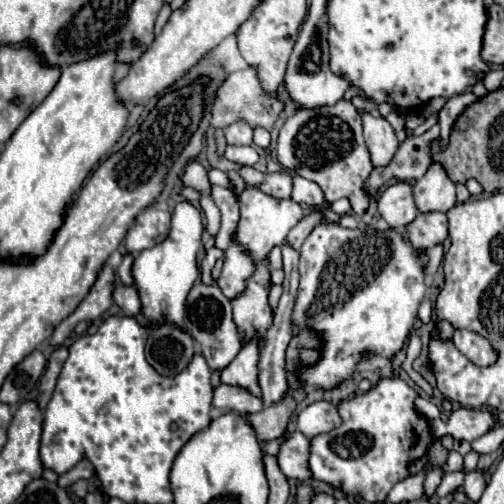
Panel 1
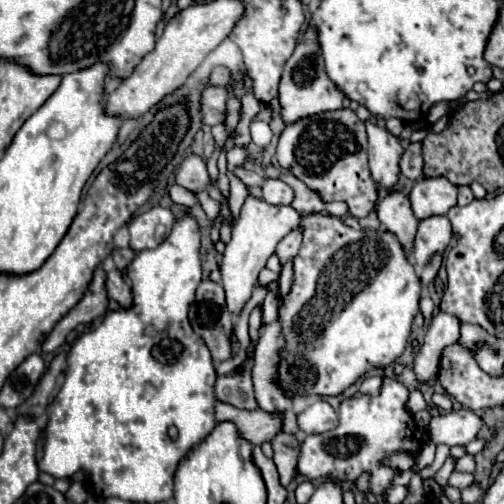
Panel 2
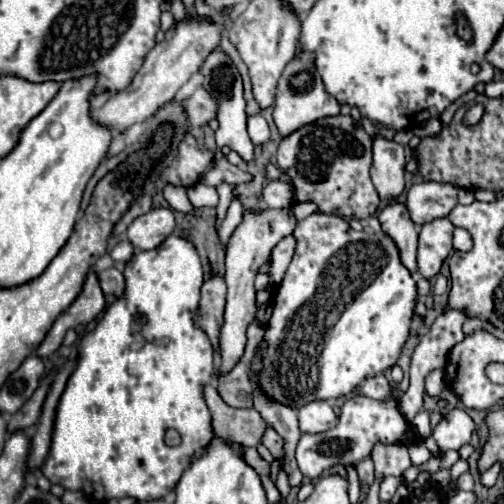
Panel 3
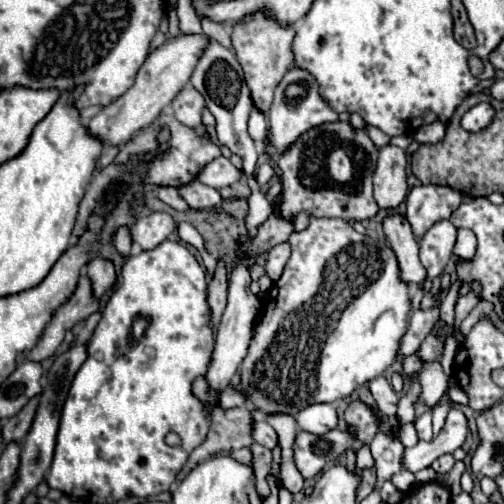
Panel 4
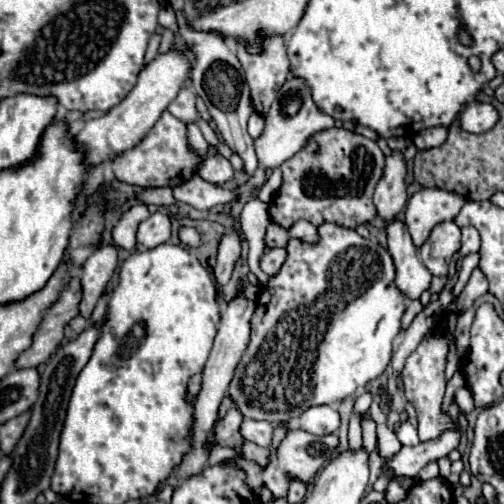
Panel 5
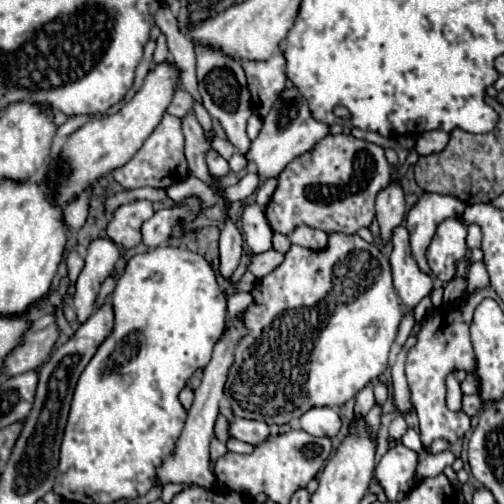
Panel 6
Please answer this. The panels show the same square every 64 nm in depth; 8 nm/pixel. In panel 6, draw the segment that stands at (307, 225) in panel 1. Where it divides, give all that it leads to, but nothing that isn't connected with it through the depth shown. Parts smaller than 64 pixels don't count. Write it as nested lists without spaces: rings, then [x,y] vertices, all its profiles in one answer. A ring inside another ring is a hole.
[[[268,250],[268,252],[262,252],[262,254],[250,254],[248,270],[260,280],[268,272],[272,272],[282,260],[284,260],[284,254],[280,254],[276,250]]]

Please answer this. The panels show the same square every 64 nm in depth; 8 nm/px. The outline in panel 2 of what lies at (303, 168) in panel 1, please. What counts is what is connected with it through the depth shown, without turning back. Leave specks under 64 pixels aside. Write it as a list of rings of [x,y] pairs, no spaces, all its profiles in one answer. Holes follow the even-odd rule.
[[[340,108],[288,124],[280,136],[276,158],[324,202],[346,202],[350,216],[364,218],[376,208],[378,190],[368,170],[368,136],[352,110]]]

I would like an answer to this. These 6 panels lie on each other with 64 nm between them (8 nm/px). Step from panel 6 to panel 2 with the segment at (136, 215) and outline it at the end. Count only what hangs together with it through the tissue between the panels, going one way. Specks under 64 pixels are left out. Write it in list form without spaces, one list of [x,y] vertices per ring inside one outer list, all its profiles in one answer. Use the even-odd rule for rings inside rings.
[[[116,248],[116,250],[112,252],[112,258],[114,258],[116,268],[124,274],[126,266],[128,266],[128,264],[132,262],[132,258],[134,258],[134,250],[132,250],[132,248]]]

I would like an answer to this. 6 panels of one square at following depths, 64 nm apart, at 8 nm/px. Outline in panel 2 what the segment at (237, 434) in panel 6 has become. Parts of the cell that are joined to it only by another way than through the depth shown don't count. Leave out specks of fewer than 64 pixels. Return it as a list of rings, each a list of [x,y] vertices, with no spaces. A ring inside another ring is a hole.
[[[278,432],[272,440],[272,450],[274,450],[274,464],[278,468],[280,474],[280,484],[286,488],[290,484],[290,480],[296,476],[294,468],[296,468],[296,460],[298,460],[298,444],[300,440],[296,436]]]

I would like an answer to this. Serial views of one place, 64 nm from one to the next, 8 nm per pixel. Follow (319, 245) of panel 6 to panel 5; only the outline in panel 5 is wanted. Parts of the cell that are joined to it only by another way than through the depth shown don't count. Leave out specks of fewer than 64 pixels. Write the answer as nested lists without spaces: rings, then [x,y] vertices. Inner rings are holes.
[[[298,220],[290,228],[290,238],[296,238],[296,240],[308,242],[308,244],[314,244],[314,242],[318,242],[318,230],[316,230],[316,226],[308,224],[306,220]]]

